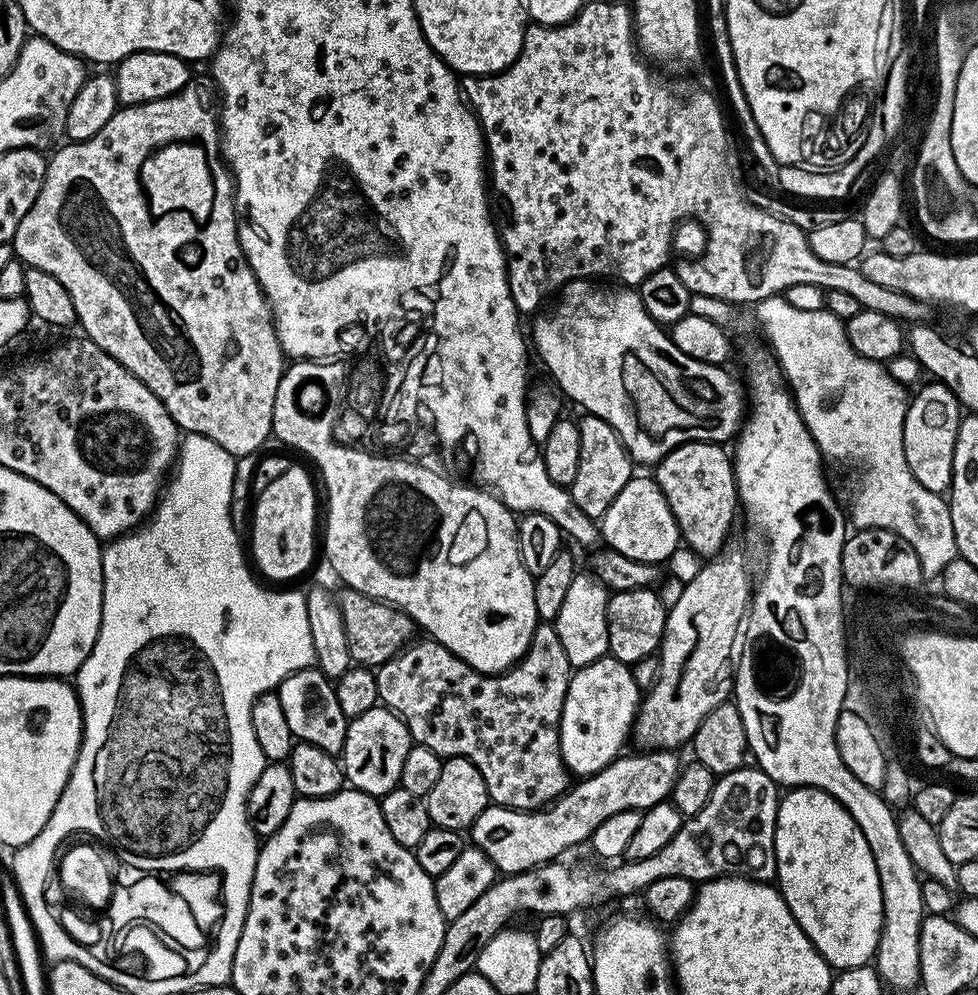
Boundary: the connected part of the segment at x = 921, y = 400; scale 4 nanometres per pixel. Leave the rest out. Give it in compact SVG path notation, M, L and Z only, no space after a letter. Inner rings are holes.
M921 383L915 389L915 391L917 390L916 394L914 392L909 399L905 414L904 433L902 434L902 446L905 447L906 463L910 472L914 474L914 478L926 489L944 494L952 486L954 446L962 419L962 405L955 392L950 391L945 384L927 383Z

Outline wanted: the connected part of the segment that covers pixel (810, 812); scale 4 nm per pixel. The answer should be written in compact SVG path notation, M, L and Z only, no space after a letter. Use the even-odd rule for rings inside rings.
M793 788L785 791L780 798L780 809L776 815L776 837L774 838L774 850L776 851L776 879L784 901L788 903L788 909L794 914L798 926L810 938L810 942L820 951L821 958L833 969L857 968L868 964L875 957L876 947L880 945L880 930L884 926L884 907L882 906L882 890L878 882L878 870L874 866L874 854L870 854L870 846L866 846L866 838L862 838L862 830L858 830L858 822L850 818L850 814L830 794L826 794L817 788Z

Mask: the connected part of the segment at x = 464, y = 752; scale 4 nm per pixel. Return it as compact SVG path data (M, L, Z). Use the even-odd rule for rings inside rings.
M537 623L528 653L499 674L476 672L462 658L446 650L446 646L431 638L423 639L417 639L375 669L379 703L403 720L415 743L434 750L442 758L465 756L474 762L486 782L488 799L493 805L535 812L563 796L570 787L570 779L564 765L565 753L560 750L560 719L574 665L566 658L555 623ZM468 696L476 696L469 712Z

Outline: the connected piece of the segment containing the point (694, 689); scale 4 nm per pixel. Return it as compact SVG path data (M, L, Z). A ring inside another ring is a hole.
M724 550L709 559L689 579L682 590L682 598L668 609L664 637L658 649L660 669L654 686L643 693L636 720L632 723L631 739L640 750L666 748L680 750L687 745L698 730L702 718L714 710L714 706L725 703L730 696L730 665L734 660L734 649L738 644L738 633L750 607L754 591L753 577L748 577L748 564L740 552Z

